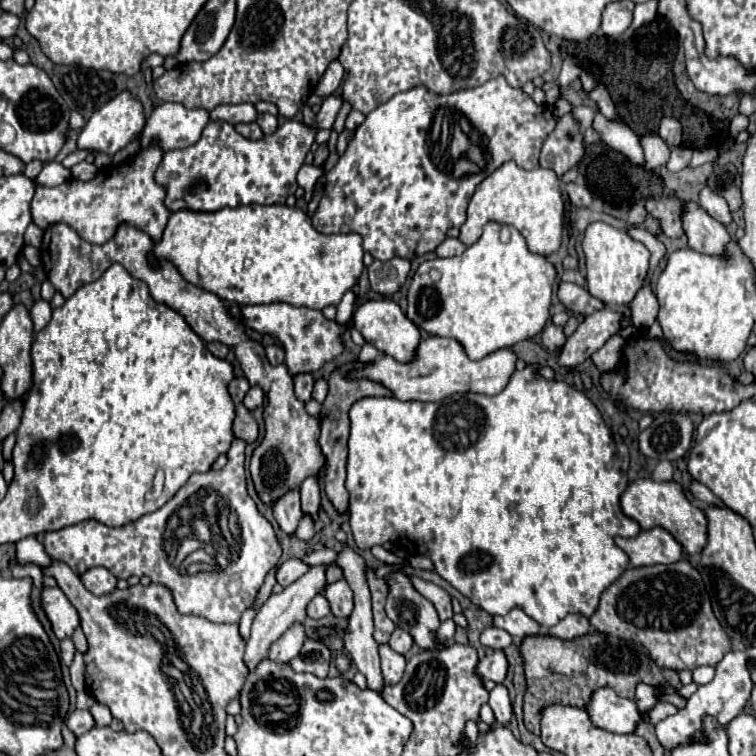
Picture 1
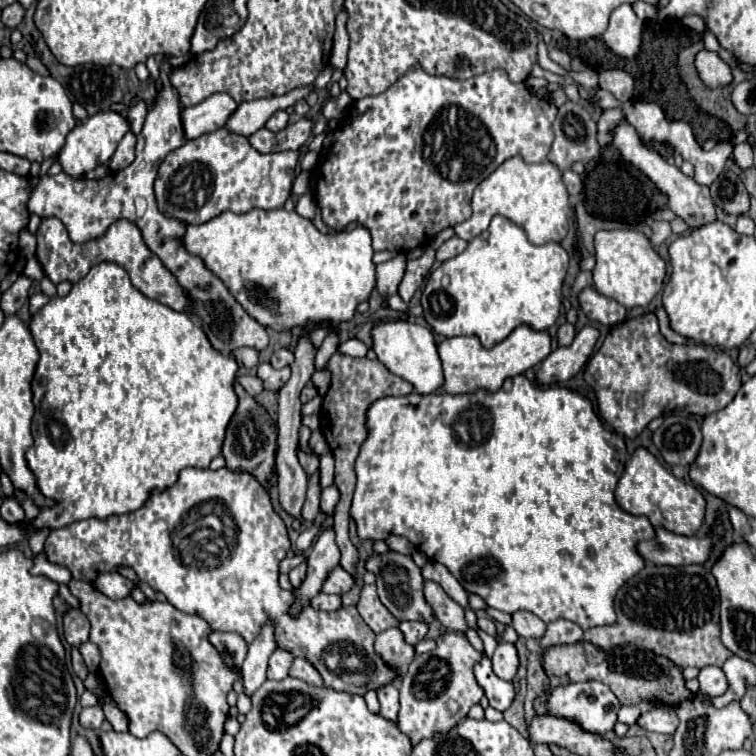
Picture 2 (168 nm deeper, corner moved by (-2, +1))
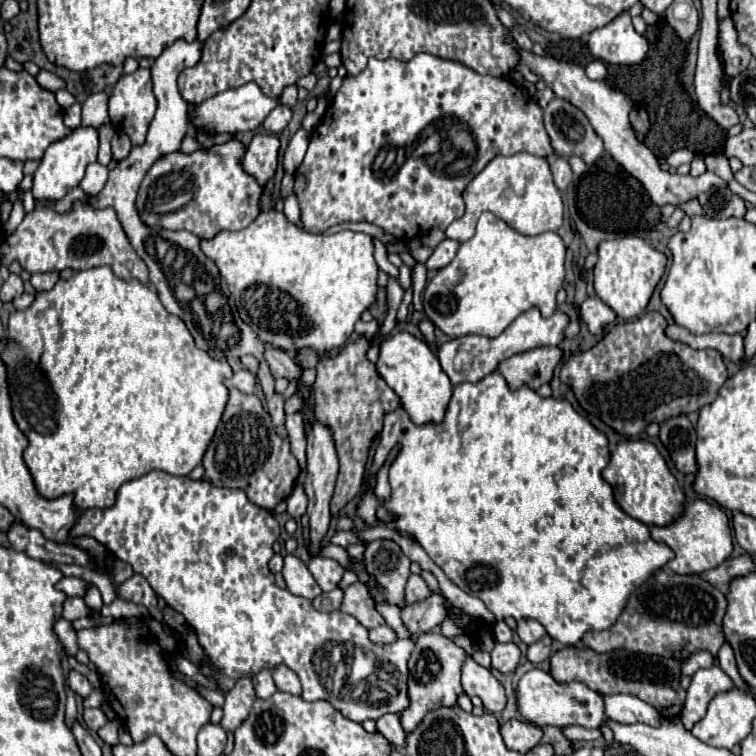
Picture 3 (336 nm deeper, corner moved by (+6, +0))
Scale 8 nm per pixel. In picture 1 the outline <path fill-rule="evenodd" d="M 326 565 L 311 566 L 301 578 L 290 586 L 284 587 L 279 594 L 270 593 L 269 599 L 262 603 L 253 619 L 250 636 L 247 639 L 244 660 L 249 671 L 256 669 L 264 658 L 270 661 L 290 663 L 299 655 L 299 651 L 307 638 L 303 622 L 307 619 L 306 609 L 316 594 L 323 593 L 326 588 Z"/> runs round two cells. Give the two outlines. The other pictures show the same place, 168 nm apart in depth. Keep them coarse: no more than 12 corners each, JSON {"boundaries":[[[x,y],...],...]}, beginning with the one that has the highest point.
{"boundaries":[[[326,565],[270,593],[253,619],[244,660],[249,671],[326,588]],[[303,624],[289,626],[269,647],[270,661],[290,663],[305,639]]]}

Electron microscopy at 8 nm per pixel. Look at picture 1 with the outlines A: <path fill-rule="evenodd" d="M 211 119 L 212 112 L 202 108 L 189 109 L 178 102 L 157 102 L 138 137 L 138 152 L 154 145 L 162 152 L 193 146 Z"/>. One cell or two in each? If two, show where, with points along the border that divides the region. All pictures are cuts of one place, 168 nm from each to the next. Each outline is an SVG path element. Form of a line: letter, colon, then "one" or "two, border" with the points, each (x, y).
A: one

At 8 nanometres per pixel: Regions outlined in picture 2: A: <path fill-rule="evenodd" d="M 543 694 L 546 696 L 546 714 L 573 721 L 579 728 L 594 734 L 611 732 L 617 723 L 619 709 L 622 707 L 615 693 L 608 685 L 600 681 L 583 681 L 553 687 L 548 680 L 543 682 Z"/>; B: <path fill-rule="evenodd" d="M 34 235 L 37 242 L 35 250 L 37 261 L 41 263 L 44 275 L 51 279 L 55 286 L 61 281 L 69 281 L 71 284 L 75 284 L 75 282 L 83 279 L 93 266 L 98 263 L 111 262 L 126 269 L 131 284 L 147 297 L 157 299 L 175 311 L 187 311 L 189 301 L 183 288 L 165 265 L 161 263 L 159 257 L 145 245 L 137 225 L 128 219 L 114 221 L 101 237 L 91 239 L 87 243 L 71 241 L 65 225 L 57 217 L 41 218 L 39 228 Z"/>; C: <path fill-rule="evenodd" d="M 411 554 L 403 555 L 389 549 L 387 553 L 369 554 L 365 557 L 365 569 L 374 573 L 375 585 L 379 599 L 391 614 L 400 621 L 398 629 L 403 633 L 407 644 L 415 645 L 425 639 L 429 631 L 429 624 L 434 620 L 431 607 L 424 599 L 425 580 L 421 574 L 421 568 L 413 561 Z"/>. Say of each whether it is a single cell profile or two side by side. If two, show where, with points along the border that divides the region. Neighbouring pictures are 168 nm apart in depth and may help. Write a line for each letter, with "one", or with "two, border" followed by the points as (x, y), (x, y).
A: one
B: one
C: two, border (400, 622), (402, 620), (417, 619), (429, 623)

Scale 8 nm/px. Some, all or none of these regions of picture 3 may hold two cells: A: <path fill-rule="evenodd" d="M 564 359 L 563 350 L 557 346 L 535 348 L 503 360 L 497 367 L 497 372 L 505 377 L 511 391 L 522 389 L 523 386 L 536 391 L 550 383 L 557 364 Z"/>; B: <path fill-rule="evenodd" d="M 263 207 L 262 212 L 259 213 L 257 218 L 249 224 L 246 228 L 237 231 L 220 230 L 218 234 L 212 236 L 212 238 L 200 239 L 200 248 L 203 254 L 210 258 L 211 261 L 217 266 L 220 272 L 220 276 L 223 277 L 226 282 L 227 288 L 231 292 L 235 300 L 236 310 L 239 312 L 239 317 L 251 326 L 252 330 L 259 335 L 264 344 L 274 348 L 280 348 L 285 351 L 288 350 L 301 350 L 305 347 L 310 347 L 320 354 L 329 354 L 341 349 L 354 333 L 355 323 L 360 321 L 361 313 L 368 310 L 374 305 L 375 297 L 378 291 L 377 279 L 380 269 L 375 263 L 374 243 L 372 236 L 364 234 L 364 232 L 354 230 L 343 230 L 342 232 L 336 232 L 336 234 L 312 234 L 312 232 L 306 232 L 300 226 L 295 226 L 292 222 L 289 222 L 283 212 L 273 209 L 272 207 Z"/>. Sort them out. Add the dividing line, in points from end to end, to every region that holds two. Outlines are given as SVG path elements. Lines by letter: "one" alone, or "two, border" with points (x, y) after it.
A: one
B: one

